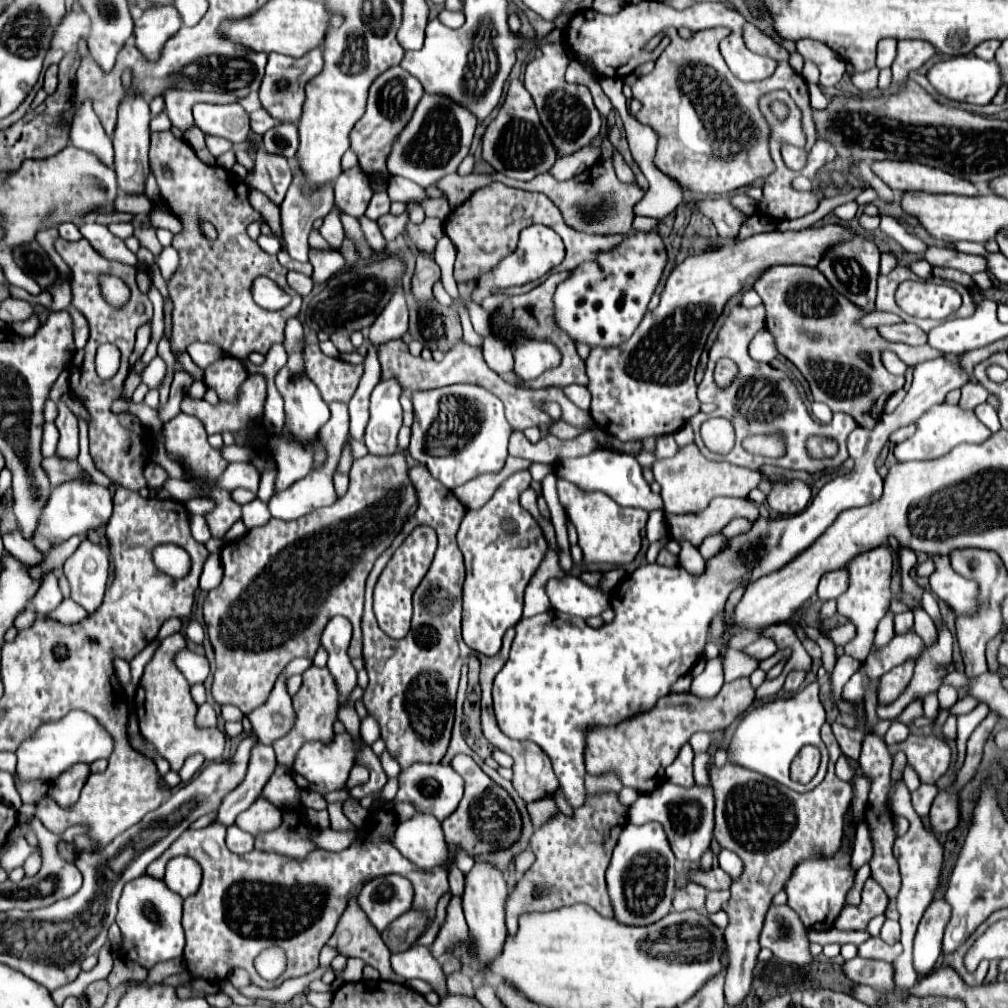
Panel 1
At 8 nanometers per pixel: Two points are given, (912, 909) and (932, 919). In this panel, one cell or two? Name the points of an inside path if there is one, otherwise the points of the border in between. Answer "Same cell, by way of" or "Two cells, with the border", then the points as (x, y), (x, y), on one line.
Two cells, with the border (920, 977), (919, 973), (916, 973), (914, 965), (914, 939), (921, 918), (934, 899)

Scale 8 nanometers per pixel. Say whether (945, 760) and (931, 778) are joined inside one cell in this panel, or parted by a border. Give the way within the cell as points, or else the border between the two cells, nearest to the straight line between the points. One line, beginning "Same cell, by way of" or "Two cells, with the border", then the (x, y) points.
Same cell, by way of (937, 770)

